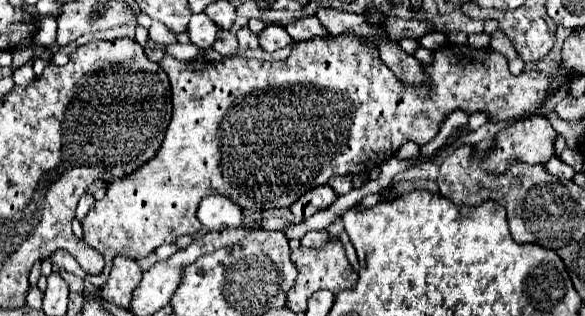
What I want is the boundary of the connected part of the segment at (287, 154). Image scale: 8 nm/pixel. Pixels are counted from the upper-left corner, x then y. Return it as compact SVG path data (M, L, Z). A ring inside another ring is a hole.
M344 35L298 41L286 61L258 61L234 55L218 63L200 59L182 63L164 55L160 67L166 71L172 85L174 111L158 157L130 177L112 181L106 197L96 201L82 221L84 241L106 259L106 267L100 275L88 275L94 287L102 287L108 281L114 257L122 255L138 261L162 243L174 243L180 235L194 235L202 227L196 217L198 203L210 193L226 195L242 209L260 211L290 207L306 191L326 185L334 175L364 175L388 161L400 145L408 141L418 145L432 141L446 115L454 109L464 109L466 113L486 111L490 119L506 121L532 113L542 105L544 97L558 87L558 79L540 73L510 75L504 55L496 51L446 43L434 51L434 65L424 67L430 75L428 87L416 91L390 73L378 57L376 47L366 47L358 37Z

